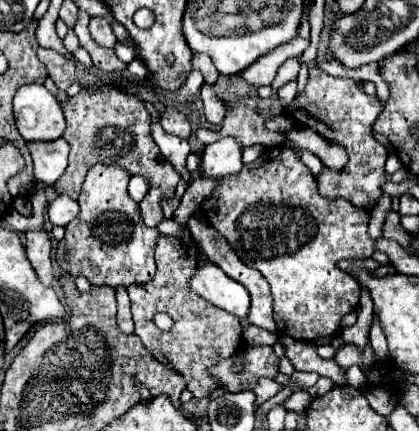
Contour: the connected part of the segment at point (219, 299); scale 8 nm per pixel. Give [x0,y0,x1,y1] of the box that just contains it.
[189,259,251,317]

